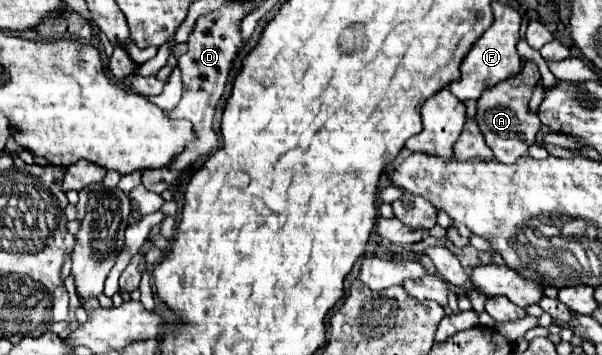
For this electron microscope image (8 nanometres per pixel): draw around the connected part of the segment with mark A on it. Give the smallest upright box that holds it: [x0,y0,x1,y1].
[475,61,542,163]

